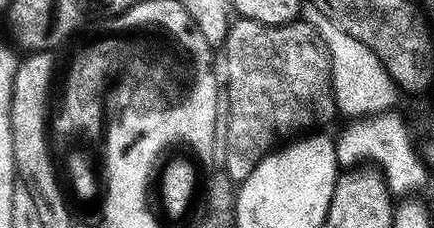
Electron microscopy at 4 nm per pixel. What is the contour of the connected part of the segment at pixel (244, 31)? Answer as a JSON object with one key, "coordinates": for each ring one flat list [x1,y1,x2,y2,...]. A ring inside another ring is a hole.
{"coordinates":[[245,17,232,20,227,40,221,46,227,56,225,73,225,96,229,99,229,147,221,163,222,172,232,183,242,183,253,175,253,167,261,159,274,153,284,143,306,134,319,131,322,125,337,117,335,92,331,86,332,50,327,50,327,41,305,19,285,23,283,26,265,26]]}

